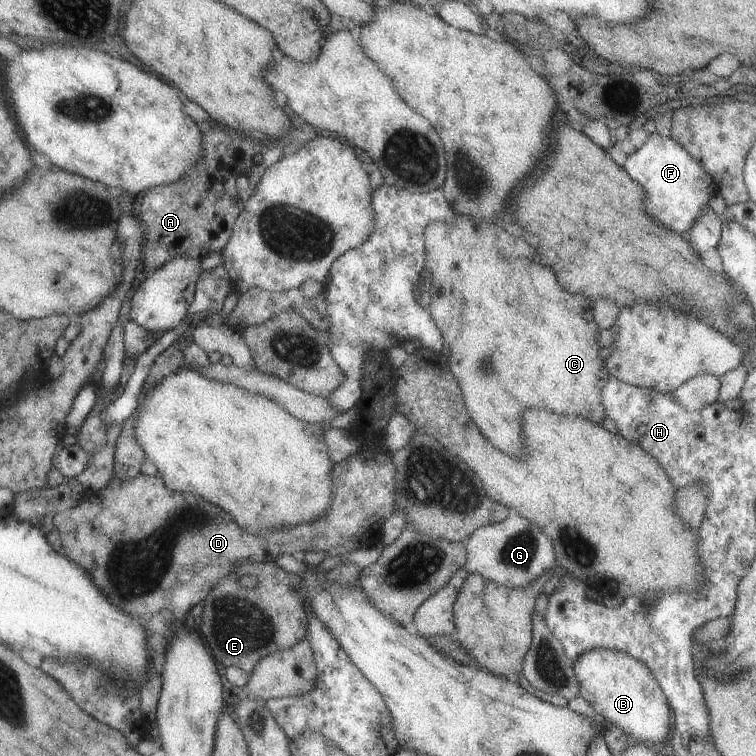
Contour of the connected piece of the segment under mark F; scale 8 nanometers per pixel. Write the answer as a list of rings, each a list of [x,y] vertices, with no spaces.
[[[656,133],[647,137],[641,148],[627,155],[620,167],[641,189],[642,210],[659,227],[668,229],[676,234],[683,235],[690,225],[700,216],[702,209],[707,205],[709,196],[715,193],[708,173],[702,170],[697,160],[694,160],[673,138],[661,137]]]

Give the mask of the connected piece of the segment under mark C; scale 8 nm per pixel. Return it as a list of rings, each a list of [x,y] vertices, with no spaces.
[[[455,214],[452,221],[430,221],[422,234],[425,252],[422,269],[426,271],[426,278],[423,278],[423,281],[427,282],[427,278],[429,278],[429,284],[431,285],[431,303],[426,310],[441,334],[444,347],[448,349],[448,368],[460,389],[464,408],[470,420],[475,422],[475,426],[479,428],[479,432],[491,444],[495,444],[495,448],[499,448],[501,452],[515,457],[522,457],[524,449],[523,444],[521,444],[522,433],[519,425],[521,410],[519,408],[537,406],[537,409],[544,409],[559,415],[573,415],[601,424],[605,414],[600,404],[600,391],[603,384],[608,380],[609,375],[606,367],[603,365],[604,362],[600,366],[600,361],[598,360],[599,346],[596,342],[596,333],[599,329],[596,328],[592,320],[591,300],[561,289],[555,279],[555,273],[548,266],[535,264],[532,260],[534,256],[533,246],[530,246],[526,240],[521,240],[521,238],[515,240],[505,230],[489,224],[487,220],[473,220],[473,218]]]

